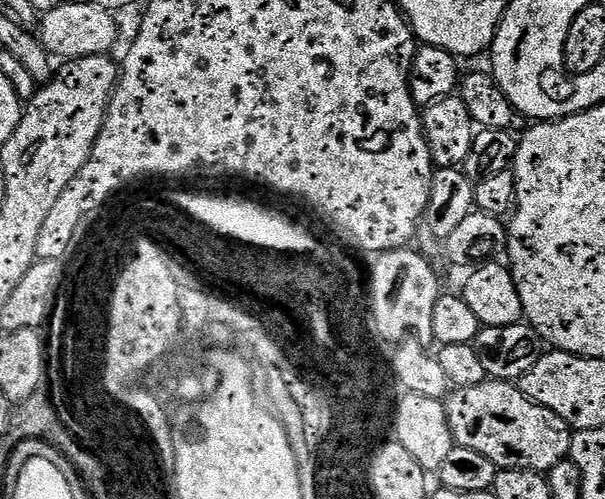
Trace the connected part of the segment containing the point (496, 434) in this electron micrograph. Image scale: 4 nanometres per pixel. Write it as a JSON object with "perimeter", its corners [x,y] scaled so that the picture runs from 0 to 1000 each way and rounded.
{"perimeter":[[[803,760],[790,774],[742,784],[734,802],[734,820],[744,846],[749,884],[762,898],[790,902],[790,910],[810,918],[810,926],[817,926],[821,940],[868,938],[878,946],[904,950],[916,934],[922,934],[922,926],[940,920],[945,904],[949,866],[937,846],[922,838],[922,830],[898,818],[894,810],[886,810],[851,768],[836,762]]]}

